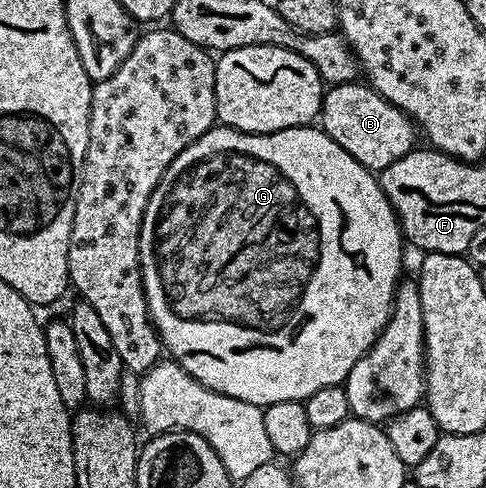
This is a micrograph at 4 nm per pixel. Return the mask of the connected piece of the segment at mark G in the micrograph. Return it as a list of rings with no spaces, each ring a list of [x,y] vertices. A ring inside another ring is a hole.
[[[214,125],[205,135],[198,137],[198,141],[186,145],[186,149],[182,149],[182,153],[178,153],[178,157],[174,157],[174,161],[170,161],[166,173],[158,181],[158,185],[146,205],[144,220],[140,223],[140,280],[144,286],[144,296],[148,302],[148,316],[152,318],[152,324],[156,326],[156,333],[160,337],[163,350],[167,354],[168,351],[172,354],[169,356],[175,363],[183,371],[190,373],[190,377],[194,377],[202,385],[206,385],[206,389],[217,391],[226,397],[234,397],[238,401],[252,402],[253,405],[260,408],[266,408],[271,403],[281,403],[282,401],[299,403],[309,399],[314,393],[318,393],[318,389],[338,387],[343,384],[350,369],[354,369],[357,361],[376,344],[376,339],[392,315],[392,302],[396,296],[396,288],[402,279],[400,266],[404,263],[404,247],[406,248],[406,240],[400,230],[400,223],[396,220],[396,211],[390,205],[386,193],[382,193],[379,178],[373,172],[366,170],[361,163],[354,161],[354,157],[350,157],[350,153],[346,153],[346,149],[342,149],[342,145],[330,141],[328,134],[319,126],[305,125],[281,131],[271,131],[269,135],[251,135],[245,131],[236,131],[232,127]],[[308,195],[312,195],[312,199],[320,199],[320,207],[324,207],[324,211],[320,211],[320,219],[324,219],[324,259],[320,259],[320,271],[316,271],[316,279],[312,279],[312,287],[308,287]]]

